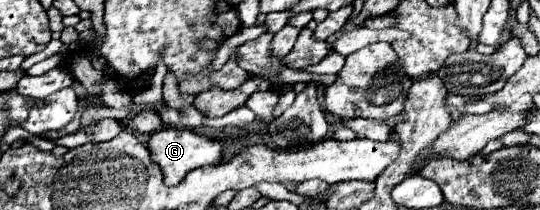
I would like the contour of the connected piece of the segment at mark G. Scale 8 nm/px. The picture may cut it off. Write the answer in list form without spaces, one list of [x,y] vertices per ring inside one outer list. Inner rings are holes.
[[[161,128],[151,136],[147,142],[147,148],[151,152],[151,160],[161,168],[165,184],[175,186],[185,178],[187,172],[201,168],[201,166],[215,166],[223,160],[221,156],[221,142],[209,140],[207,136],[195,134],[191,130],[179,130],[179,128]]]

